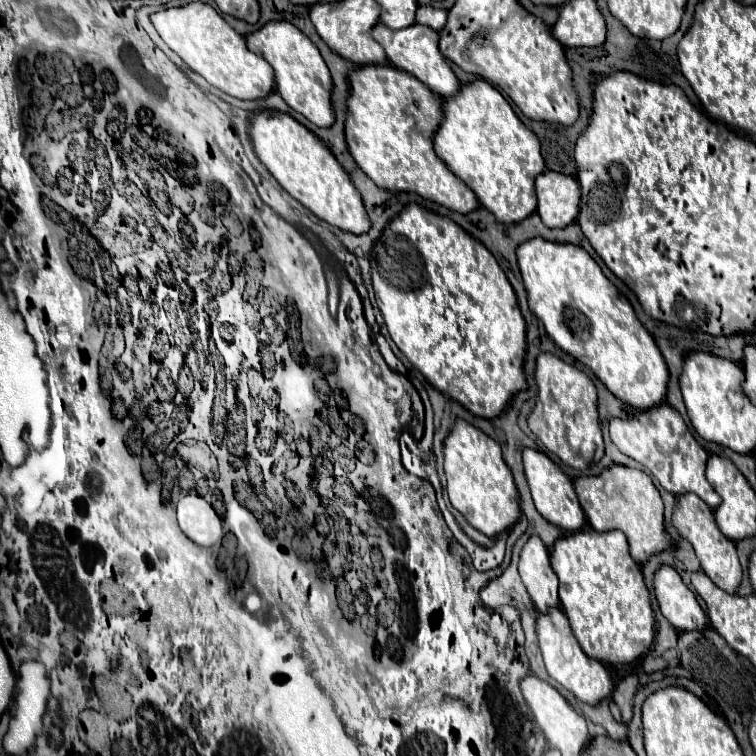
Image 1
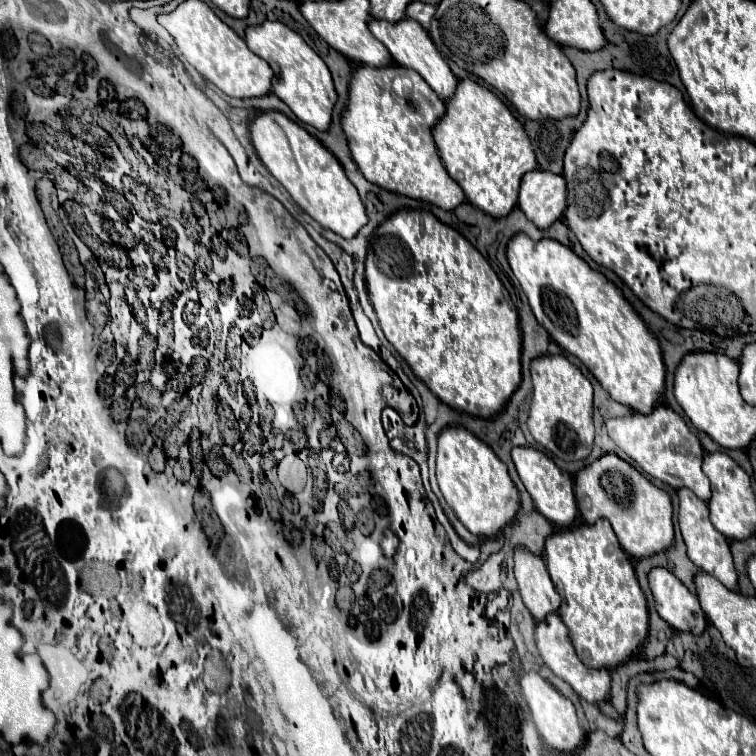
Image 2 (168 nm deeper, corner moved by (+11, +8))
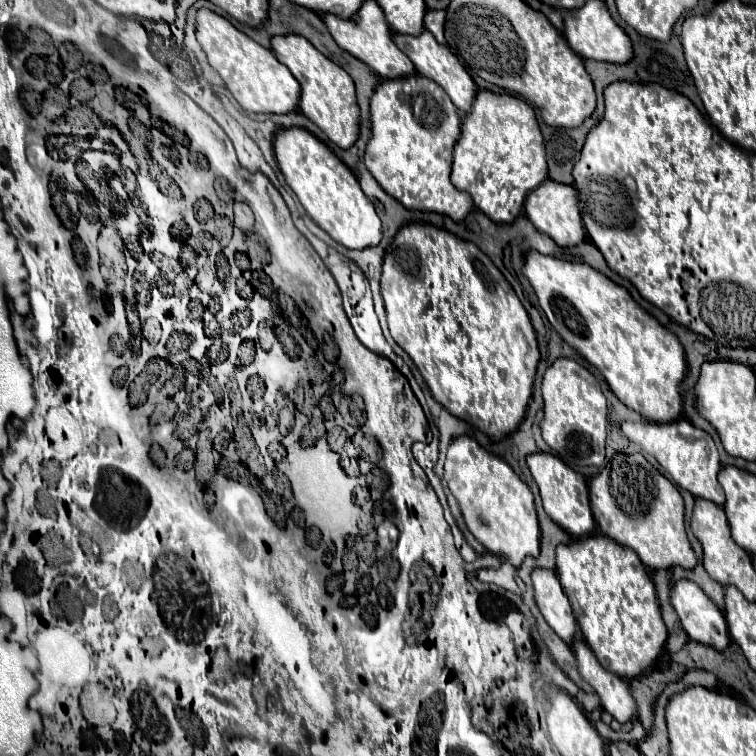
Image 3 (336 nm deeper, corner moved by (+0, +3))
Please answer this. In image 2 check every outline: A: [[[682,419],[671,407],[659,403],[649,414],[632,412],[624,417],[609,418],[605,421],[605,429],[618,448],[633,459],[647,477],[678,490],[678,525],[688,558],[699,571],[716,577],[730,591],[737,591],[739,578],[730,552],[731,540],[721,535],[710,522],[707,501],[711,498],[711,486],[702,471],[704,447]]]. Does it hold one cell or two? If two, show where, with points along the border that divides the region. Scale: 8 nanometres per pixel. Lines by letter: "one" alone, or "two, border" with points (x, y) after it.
A: two, border (678, 490), (683, 487), (689, 488), (706, 501)

